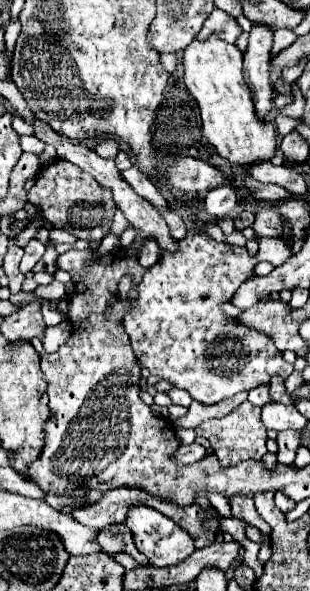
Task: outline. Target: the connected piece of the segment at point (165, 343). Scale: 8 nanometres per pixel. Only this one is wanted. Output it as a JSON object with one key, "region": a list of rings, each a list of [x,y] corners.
{"region":[[[189,230],[183,238],[181,256],[179,250],[177,254],[169,254],[165,250],[159,262],[145,272],[145,276],[137,284],[137,298],[131,302],[129,312],[123,318],[123,326],[131,338],[131,348],[139,364],[147,366],[153,376],[171,382],[175,388],[187,390],[193,400],[199,400],[203,404],[215,404],[219,400],[231,398],[237,392],[247,392],[255,386],[265,386],[271,382],[271,376],[281,376],[285,380],[293,372],[293,364],[281,358],[281,352],[275,348],[271,338],[253,328],[237,326],[237,320],[225,316],[219,304],[229,302],[241,282],[255,274],[253,268],[257,262],[267,260],[273,266],[279,266],[287,258],[291,258],[291,254],[293,248],[285,246],[281,238],[259,238],[259,252],[257,256],[251,256],[247,248],[227,246],[223,242],[215,242],[209,234]]]}

